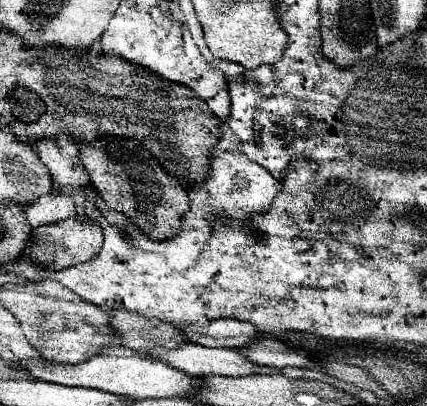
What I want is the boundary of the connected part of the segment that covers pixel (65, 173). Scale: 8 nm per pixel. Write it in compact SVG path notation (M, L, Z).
M59 135L59 139L39 139L37 145L33 145L51 171L51 177L59 185L71 185L71 187L83 187L89 183L89 175L79 159L79 145L73 139L67 139L67 135Z

